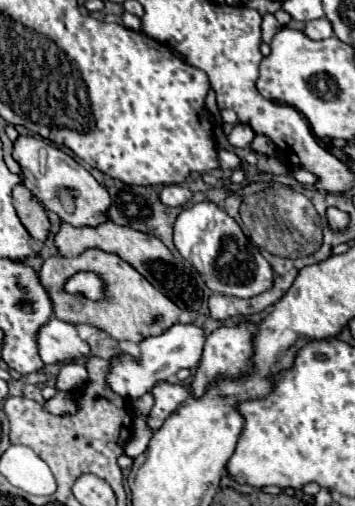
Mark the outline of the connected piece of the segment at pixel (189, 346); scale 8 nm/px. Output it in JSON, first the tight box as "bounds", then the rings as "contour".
{"bounds":[104,323,206,399],"contour":[[[178,323],[158,337],[144,339],[138,345],[140,353],[136,357],[132,353],[114,355],[108,363],[108,373],[106,373],[104,381],[116,395],[120,395],[124,399],[140,399],[144,393],[148,393],[160,381],[176,383],[176,379],[172,379],[172,377],[176,375],[178,369],[196,367],[200,357],[202,357],[204,341],[206,341],[206,337],[204,337],[204,331],[200,327]]]}

